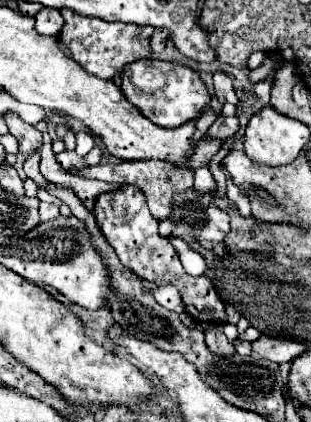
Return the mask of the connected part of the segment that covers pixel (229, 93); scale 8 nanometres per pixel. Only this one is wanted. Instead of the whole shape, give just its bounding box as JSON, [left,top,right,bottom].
[213,73,239,105]

